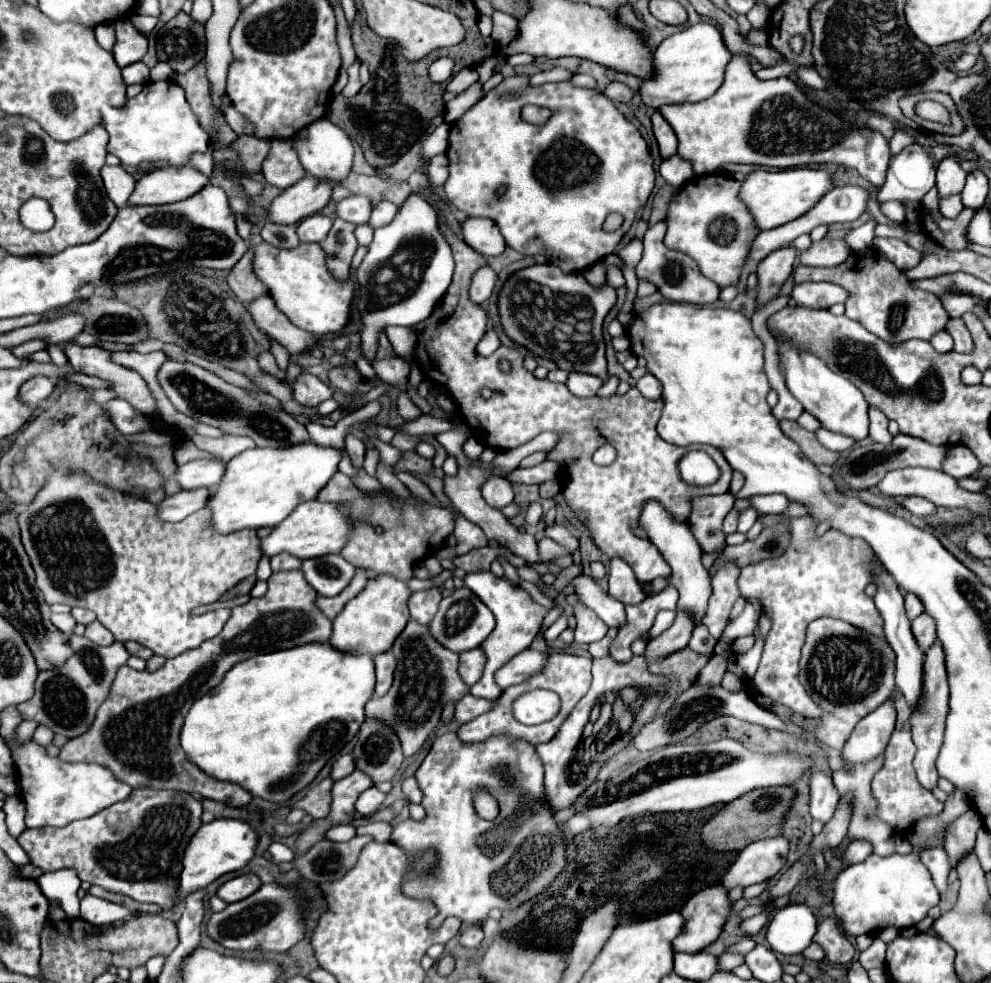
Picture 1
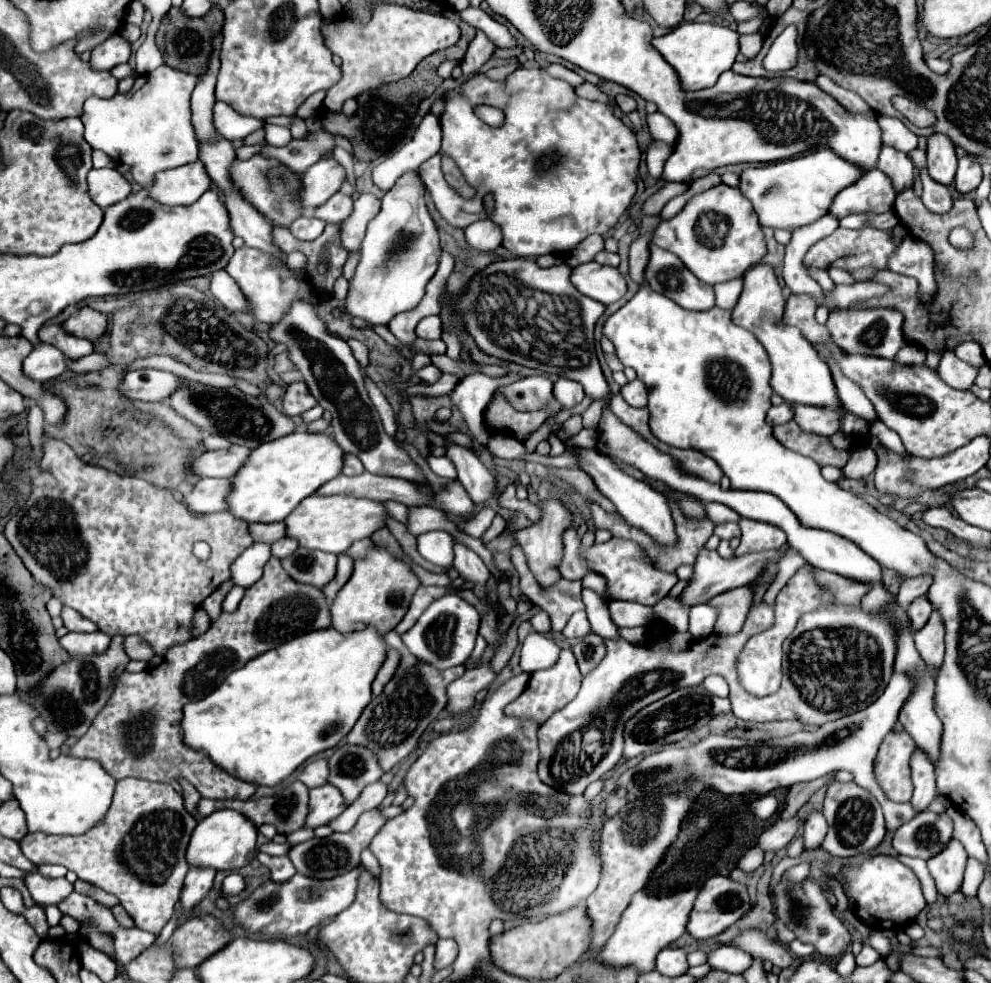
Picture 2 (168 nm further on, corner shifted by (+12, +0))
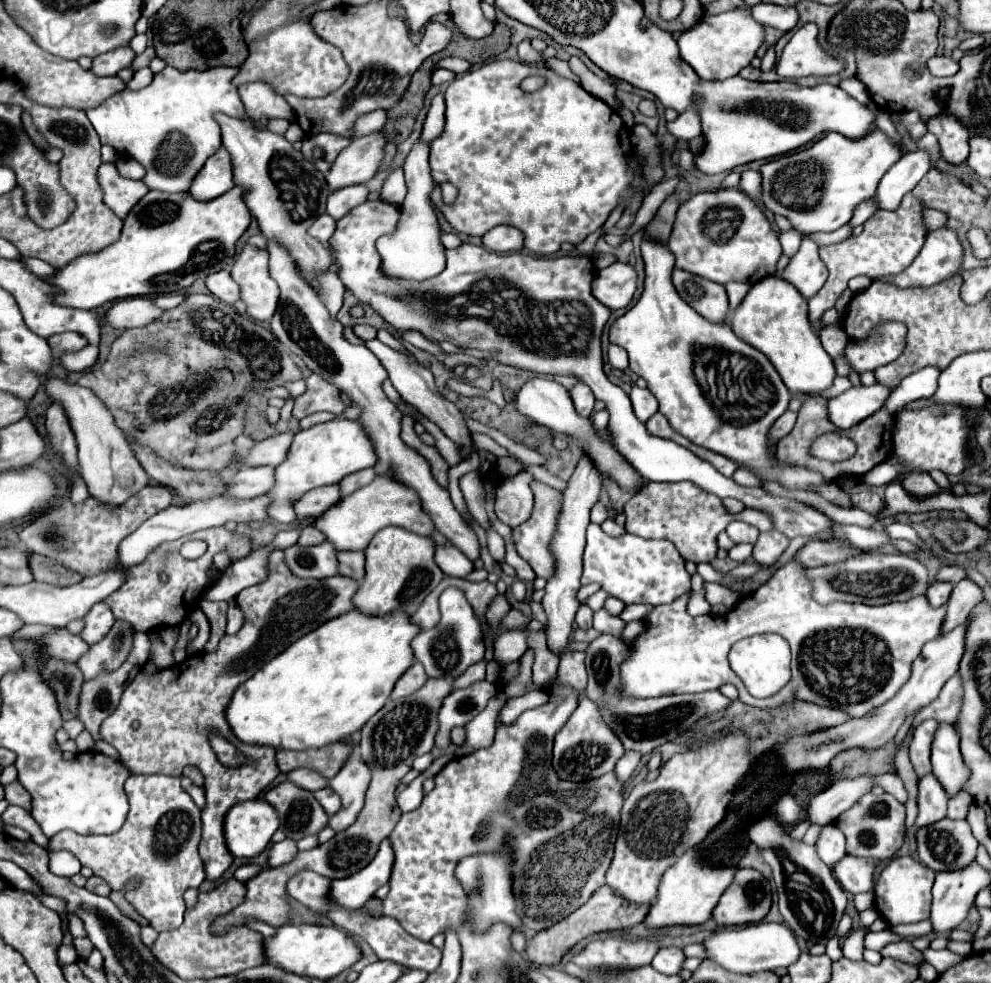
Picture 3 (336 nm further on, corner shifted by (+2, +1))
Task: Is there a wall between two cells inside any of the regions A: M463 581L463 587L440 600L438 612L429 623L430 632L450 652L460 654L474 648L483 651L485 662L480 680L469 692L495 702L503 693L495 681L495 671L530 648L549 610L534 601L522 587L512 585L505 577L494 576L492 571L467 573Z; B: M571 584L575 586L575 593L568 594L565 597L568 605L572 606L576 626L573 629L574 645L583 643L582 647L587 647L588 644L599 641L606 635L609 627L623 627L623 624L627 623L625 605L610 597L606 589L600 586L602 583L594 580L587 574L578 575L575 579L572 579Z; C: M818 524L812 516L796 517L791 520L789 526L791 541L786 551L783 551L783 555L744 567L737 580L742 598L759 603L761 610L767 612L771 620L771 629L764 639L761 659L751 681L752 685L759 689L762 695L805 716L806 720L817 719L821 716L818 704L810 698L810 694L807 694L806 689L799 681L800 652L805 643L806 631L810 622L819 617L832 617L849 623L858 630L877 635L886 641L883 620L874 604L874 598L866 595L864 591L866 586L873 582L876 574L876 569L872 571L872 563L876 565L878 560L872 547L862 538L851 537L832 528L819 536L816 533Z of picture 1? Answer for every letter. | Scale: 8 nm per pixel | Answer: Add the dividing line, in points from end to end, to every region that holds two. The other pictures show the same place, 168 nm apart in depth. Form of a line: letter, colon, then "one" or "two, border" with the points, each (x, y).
A: two, border (464, 586), (467, 586), (475, 594), (492, 613), (494, 618), (493, 628), (479, 647)
B: two, border (575, 593), (579, 600), (591, 609), (608, 627)
C: one

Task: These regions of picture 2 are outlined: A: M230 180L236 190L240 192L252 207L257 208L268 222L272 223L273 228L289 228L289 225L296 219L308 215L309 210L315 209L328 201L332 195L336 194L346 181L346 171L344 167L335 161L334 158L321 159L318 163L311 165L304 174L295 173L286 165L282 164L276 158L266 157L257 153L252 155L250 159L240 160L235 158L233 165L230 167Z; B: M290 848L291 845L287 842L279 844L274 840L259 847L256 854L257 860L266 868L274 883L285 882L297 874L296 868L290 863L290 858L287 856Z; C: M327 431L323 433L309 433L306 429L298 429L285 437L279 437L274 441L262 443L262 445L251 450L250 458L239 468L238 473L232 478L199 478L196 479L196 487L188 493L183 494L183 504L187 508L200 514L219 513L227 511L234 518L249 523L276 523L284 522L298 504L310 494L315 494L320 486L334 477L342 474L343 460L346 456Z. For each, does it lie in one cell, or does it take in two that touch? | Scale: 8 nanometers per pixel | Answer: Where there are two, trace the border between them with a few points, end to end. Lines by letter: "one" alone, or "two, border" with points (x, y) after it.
A: two, border (302, 175), (300, 180), (302, 188), (299, 198), (308, 210)
B: two, border (259, 851), (271, 855), (286, 855)
C: two, border (231, 478), (230, 492), (226, 496), (226, 505), (229, 511)

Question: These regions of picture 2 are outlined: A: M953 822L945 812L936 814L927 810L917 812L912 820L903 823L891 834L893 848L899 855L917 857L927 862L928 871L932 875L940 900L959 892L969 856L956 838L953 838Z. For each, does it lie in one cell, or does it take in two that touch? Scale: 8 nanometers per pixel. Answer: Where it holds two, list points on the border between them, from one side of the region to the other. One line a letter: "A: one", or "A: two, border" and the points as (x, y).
A: two, border (952, 837), (946, 846), (927, 862)

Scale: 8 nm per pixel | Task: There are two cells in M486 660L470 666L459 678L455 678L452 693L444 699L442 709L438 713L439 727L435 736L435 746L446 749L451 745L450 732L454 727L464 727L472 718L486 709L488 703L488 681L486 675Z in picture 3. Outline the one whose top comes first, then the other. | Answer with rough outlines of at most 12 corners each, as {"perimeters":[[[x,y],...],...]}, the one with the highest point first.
{"perimeters":[[[486,660],[470,666],[455,678],[453,690],[484,680]],[[488,681],[453,690],[438,713],[435,746],[486,709]]]}

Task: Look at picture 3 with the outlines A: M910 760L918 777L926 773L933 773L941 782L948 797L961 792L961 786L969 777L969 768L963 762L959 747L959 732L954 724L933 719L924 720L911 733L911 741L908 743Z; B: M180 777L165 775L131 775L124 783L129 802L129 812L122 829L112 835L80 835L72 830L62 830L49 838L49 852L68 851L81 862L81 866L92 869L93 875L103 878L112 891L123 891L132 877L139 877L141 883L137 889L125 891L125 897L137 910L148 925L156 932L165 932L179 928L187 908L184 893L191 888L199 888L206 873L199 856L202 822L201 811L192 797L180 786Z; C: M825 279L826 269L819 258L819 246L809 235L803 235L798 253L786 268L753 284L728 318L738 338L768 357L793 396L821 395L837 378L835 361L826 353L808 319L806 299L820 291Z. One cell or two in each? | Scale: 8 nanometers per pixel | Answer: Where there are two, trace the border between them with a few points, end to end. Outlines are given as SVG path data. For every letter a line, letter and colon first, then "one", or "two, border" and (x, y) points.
A: two, border (938, 721), (930, 745), (931, 772)
B: one
C: two, border (777, 276), (789, 281), (805, 299)

